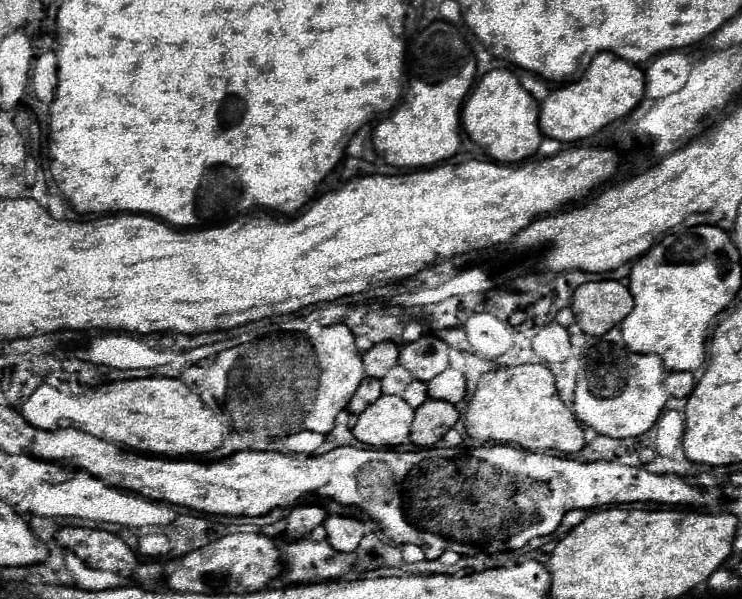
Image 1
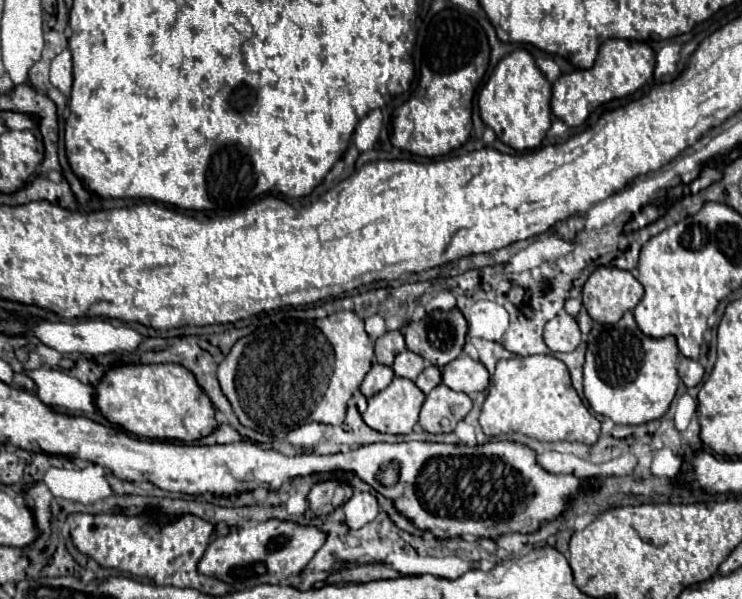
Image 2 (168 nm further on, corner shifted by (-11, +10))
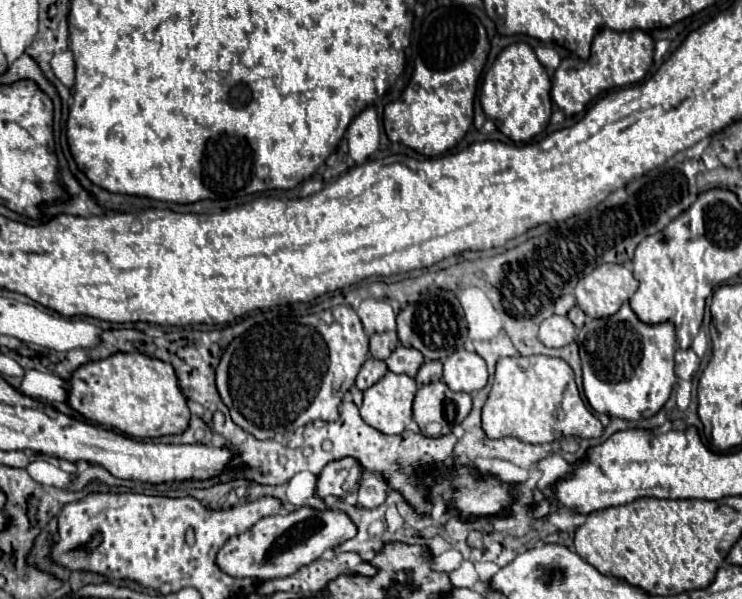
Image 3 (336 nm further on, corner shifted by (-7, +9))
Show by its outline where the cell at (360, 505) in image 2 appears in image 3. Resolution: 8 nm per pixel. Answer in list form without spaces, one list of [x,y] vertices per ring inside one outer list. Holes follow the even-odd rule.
[[[369,474],[369,476],[361,478],[355,506],[373,510],[379,504],[383,504],[385,498],[387,498],[387,484],[383,482],[381,474]]]

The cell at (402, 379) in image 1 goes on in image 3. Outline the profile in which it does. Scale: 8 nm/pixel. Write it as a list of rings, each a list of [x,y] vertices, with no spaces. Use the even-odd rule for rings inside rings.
[[[397,346],[391,356],[385,360],[387,368],[395,374],[407,374],[411,378],[415,378],[417,370],[421,368],[421,364],[425,362],[423,354],[419,354],[419,350],[415,348],[405,348],[405,346]]]

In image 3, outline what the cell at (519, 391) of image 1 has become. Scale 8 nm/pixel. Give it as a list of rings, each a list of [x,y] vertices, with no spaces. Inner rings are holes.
[[[519,356],[501,358],[495,370],[495,382],[483,406],[481,426],[487,438],[513,436],[529,444],[545,444],[561,436],[599,438],[603,424],[583,404],[573,380],[573,370],[561,358]]]

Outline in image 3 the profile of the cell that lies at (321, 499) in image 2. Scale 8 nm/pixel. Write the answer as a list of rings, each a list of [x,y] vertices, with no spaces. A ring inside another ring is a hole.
[[[343,458],[339,462],[329,462],[321,474],[317,476],[317,496],[319,498],[327,498],[327,496],[335,496],[335,498],[343,498],[345,492],[341,490],[343,480],[347,478],[349,470],[357,466],[357,460],[353,458]]]

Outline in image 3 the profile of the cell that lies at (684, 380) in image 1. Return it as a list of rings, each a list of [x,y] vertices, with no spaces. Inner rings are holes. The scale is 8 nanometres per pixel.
[[[677,350],[675,354],[675,374],[681,380],[691,380],[695,376],[695,372],[699,370],[699,358],[695,356],[695,352],[689,350]]]

